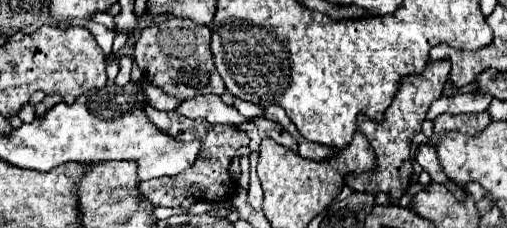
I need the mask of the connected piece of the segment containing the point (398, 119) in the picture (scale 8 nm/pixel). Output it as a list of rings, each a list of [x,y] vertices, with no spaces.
[[[449,61],[429,63],[421,75],[405,77],[405,81],[401,83],[401,89],[397,91],[391,107],[385,111],[383,121],[371,123],[363,115],[357,119],[359,129],[363,131],[363,135],[367,137],[371,147],[375,149],[379,169],[377,169],[377,173],[365,173],[365,177],[347,177],[345,185],[349,189],[359,191],[359,193],[371,193],[371,195],[387,193],[391,203],[397,203],[401,199],[401,195],[407,191],[407,187],[411,183],[411,175],[413,175],[411,155],[409,155],[413,135],[421,131],[421,125],[423,125],[427,111],[429,111],[429,105],[441,97],[443,87],[449,79],[449,69],[451,69]]]

